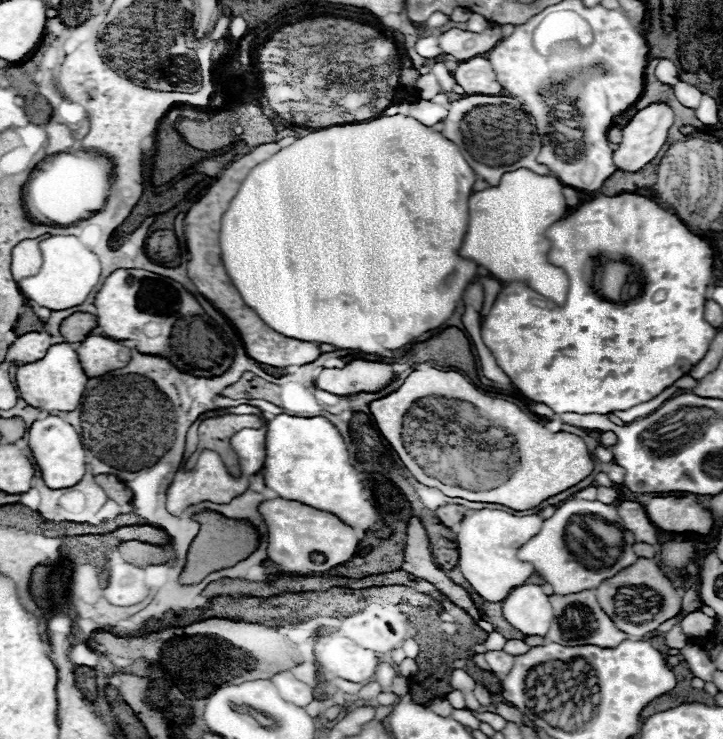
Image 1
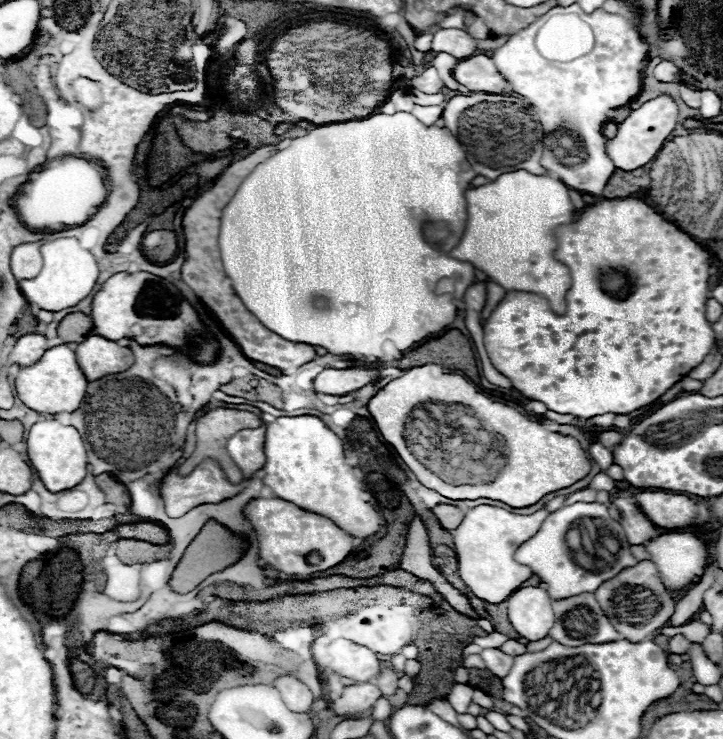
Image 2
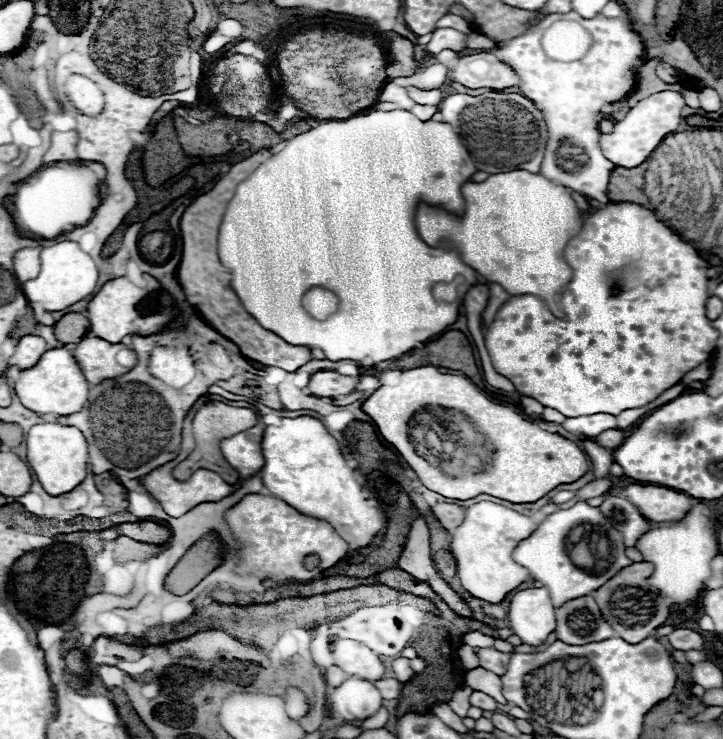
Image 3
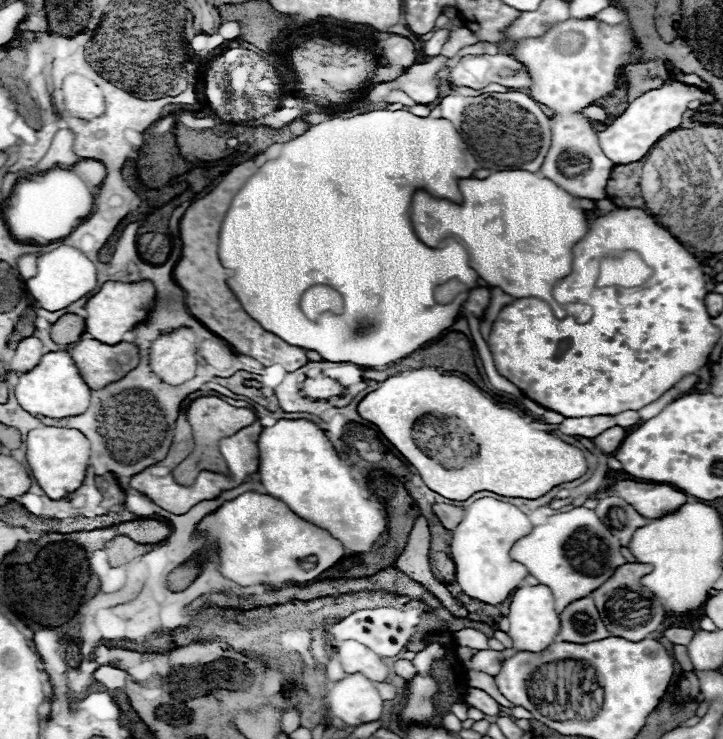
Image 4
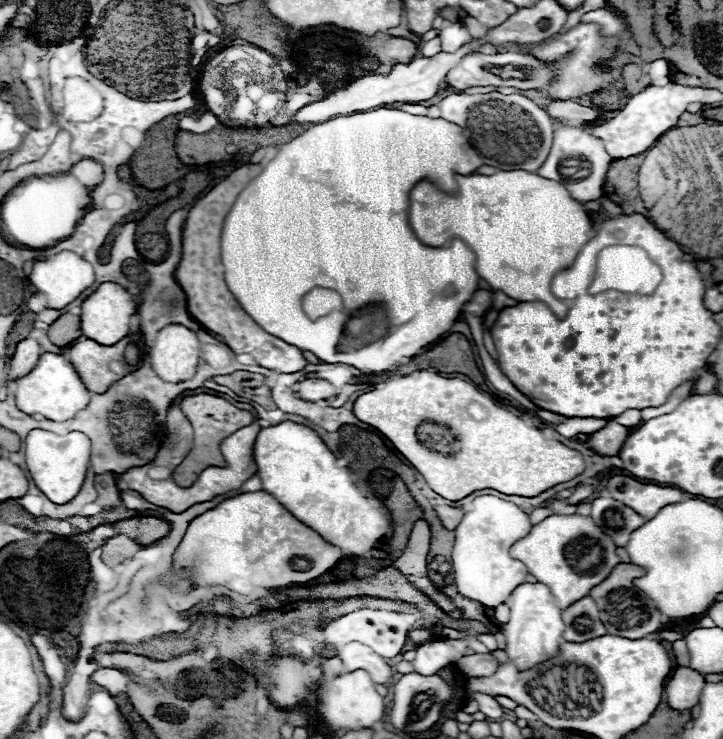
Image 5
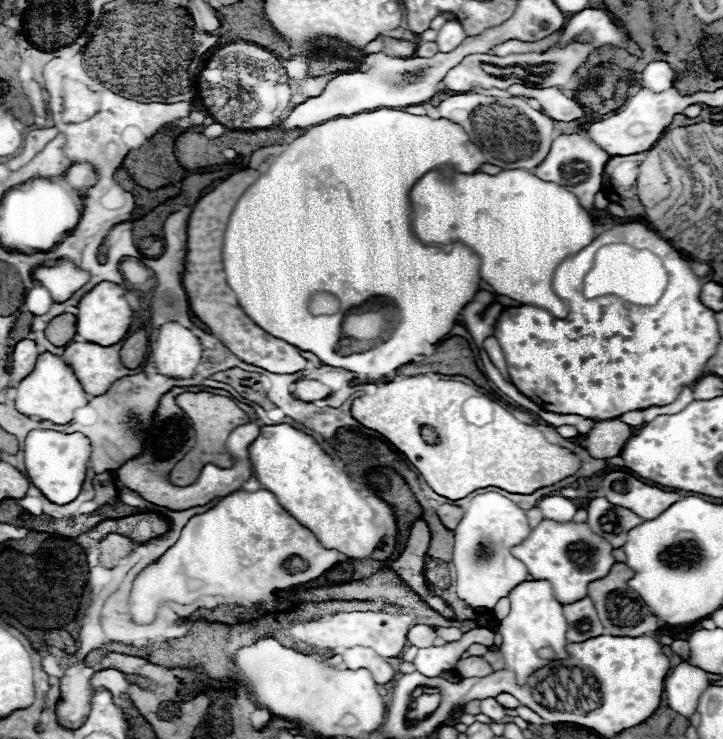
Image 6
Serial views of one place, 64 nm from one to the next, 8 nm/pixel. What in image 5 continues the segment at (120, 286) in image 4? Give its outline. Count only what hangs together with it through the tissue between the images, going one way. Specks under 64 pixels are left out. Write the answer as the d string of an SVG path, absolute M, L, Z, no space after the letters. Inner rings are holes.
M104 282L82 302L80 332L98 344L112 346L128 334L132 312L132 294L120 284Z

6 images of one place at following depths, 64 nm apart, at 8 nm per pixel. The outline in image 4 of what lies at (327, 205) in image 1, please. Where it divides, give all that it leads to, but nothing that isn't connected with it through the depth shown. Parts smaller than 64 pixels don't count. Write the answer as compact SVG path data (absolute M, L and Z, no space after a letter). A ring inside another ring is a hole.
M370 110L364 114L354 114L354 116L334 116L326 122L320 122L316 126L310 126L304 134L298 138L290 140L284 144L282 154L274 160L268 160L246 184L244 188L238 190L236 198L230 204L230 210L224 216L222 228L220 228L220 244L218 244L218 256L224 268L232 272L228 278L228 286L234 292L234 296L240 300L242 308L268 332L276 334L284 342L304 348L304 350L314 350L318 352L326 362L352 362L360 368L372 368L372 370L382 370L384 366L390 366L408 354L420 350L428 340L440 336L446 328L450 328L458 314L462 304L468 300L468 292L474 290L478 284L478 274L470 268L470 254L466 250L434 250L428 248L424 242L418 240L412 220L410 220L410 204L412 204L412 194L418 188L426 188L430 194L438 198L448 198L454 202L460 202L460 190L458 190L458 180L460 178L470 178L472 172L478 170L476 158L468 152L468 146L460 132L452 126L452 122L444 118L420 118L410 114L408 110ZM456 278L460 284L466 286L466 292L458 294L450 304L438 304L434 298L436 286ZM310 286L330 286L336 292L340 292L344 300L344 312L342 314L328 314L322 320L308 320L304 312L300 310L300 298Z

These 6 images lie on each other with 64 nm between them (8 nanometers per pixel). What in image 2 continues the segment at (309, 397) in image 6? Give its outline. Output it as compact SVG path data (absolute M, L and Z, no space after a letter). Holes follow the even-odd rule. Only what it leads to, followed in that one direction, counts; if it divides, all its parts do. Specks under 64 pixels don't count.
M326 368L314 378L314 390L332 396L344 396L352 390L358 390L378 376L376 368L348 368L348 370L334 370Z

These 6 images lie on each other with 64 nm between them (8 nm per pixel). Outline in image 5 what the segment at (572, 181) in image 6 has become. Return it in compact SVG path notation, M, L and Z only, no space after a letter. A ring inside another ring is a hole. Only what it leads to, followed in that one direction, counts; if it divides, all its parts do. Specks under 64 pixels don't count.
M560 126L554 130L554 144L546 162L536 170L538 176L556 180L568 188L568 192L578 202L590 202L602 196L602 184L606 178L606 168L610 166L610 156L606 154L602 142L588 134L586 126Z

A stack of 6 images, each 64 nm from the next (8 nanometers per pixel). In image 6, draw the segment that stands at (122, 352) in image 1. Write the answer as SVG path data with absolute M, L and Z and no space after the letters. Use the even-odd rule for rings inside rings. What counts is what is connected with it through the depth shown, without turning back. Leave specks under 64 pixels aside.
M68 342L64 348L58 348L56 354L74 368L78 382L84 392L90 396L104 394L110 384L122 376L128 376L132 370L124 368L120 362L122 342L114 346L98 346L90 342Z

